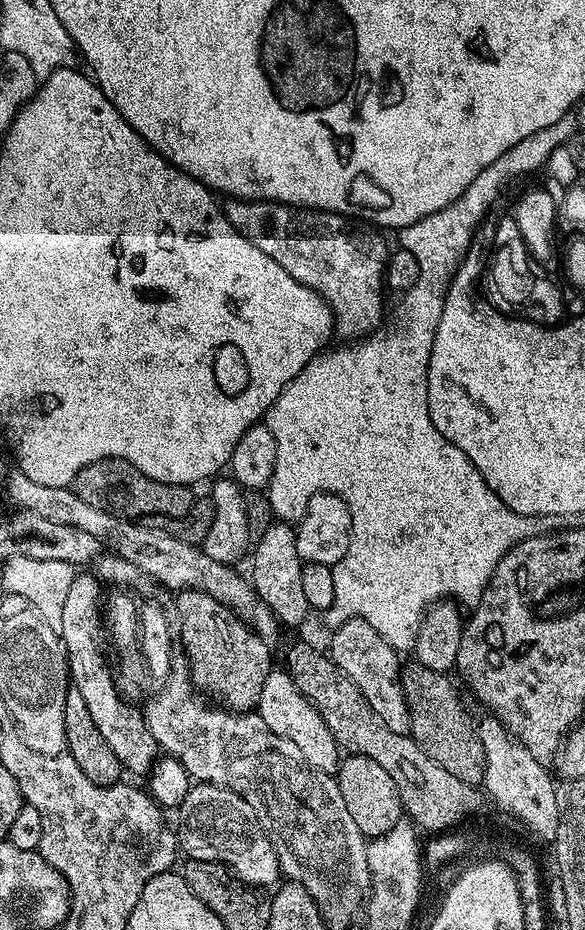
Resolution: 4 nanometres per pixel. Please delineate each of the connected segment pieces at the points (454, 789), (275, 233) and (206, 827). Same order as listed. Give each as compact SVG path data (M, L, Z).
M296 644L288 652L286 670L292 675L298 690L302 690L302 694L307 696L308 701L322 714L326 726L330 726L330 734L334 734L341 749L348 754L374 758L374 762L378 762L378 766L385 768L390 778L394 778L400 791L403 811L417 829L425 828L428 834L446 833L463 825L468 820L467 816L474 815L483 804L486 804L485 793L477 785L462 782L462 778L454 778L450 770L442 770L442 766L438 766L438 762L434 762L434 758L430 758L430 754L426 754L426 750L422 750L422 746L418 746L411 735L403 736L381 724L378 714L374 714L372 707L365 702L358 686L354 686L354 682L346 678L346 674L336 666L331 655L324 653L323 656L318 649L311 648L308 644Z
M228 198L222 207L230 226L234 226L242 238L254 242L254 246L274 258L290 278L302 282L302 286L314 290L328 303L337 337L345 336L348 339L345 341L352 342L375 333L372 331L384 316L386 265L390 259L390 247L375 227L339 216L337 212L295 208L275 204L273 200Z
M193 783L186 798L178 805L176 814L174 831L178 848L187 859L224 864L235 872L238 879L253 886L275 885L281 879L280 863L272 850L272 839L261 826L250 802L230 789L221 784Z

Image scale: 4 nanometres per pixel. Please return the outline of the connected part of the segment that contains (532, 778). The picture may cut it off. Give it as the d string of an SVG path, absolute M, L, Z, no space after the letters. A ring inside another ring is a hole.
M485 715L484 721L476 724L476 733L484 751L483 791L504 812L517 816L540 840L555 841L558 834L558 798L556 784L549 769L530 755L530 750L509 732L508 727L495 716Z

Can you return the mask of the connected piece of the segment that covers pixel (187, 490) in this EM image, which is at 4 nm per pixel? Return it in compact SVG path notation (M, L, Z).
M113 456L102 458L82 470L78 470L74 481L74 490L78 494L78 498L90 502L90 506L98 506L98 510L106 510L106 514L114 514L137 522L143 521L145 518L152 518L148 516L169 516L170 519L179 521L190 510L194 499L193 489L189 485L163 484L146 474L142 474L142 470L138 470L138 466Z

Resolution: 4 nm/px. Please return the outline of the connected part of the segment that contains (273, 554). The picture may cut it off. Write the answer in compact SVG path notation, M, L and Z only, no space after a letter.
M273 522L266 530L266 534L262 534L262 538L258 538L254 542L250 560L251 556L250 579L258 598L262 598L262 602L266 602L266 606L270 606L270 610L276 615L281 625L288 627L289 624L292 628L298 627L308 614L310 615L310 607L302 586L303 563L296 545L295 527L288 522Z

